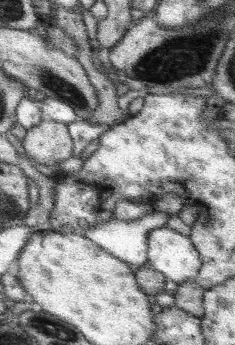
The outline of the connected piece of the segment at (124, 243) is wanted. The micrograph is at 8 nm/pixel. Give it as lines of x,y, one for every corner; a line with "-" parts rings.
153,210
133,221
112,217
109,222
87,228
81,235
93,240
99,248
111,252
134,268
148,263
147,240
151,230
166,226
168,214

